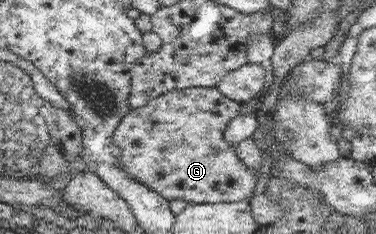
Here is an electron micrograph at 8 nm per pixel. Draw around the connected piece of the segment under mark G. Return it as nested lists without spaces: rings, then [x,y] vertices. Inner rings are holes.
[[[216,87],[212,88],[187,88],[187,89],[174,89],[171,92],[164,93],[154,99],[151,99],[142,105],[142,107],[131,108],[128,113],[122,118],[122,121],[119,121],[118,127],[116,127],[112,140],[117,147],[120,147],[122,151],[121,163],[120,166],[134,178],[136,181],[142,182],[144,185],[148,185],[152,191],[160,194],[160,196],[166,198],[168,201],[172,199],[183,199],[192,204],[199,203],[220,203],[220,202],[234,202],[242,201],[247,199],[252,195],[254,191],[254,186],[258,181],[258,171],[252,171],[248,169],[248,166],[236,156],[236,145],[232,146],[226,143],[224,140],[224,130],[226,125],[232,119],[232,121],[239,120],[242,116],[240,114],[240,106],[242,102],[230,99],[229,97],[224,96]]]

